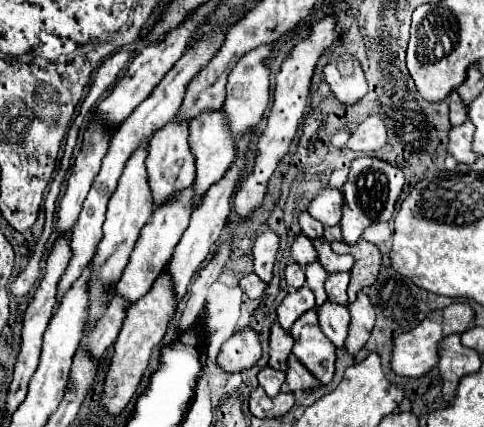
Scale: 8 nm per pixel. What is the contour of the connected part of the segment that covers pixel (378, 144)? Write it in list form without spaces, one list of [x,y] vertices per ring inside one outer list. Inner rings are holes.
[[[371,115],[363,123],[357,125],[351,139],[347,141],[347,147],[351,151],[373,153],[385,145],[385,139],[387,139],[387,131],[385,131],[383,121],[377,115]]]

